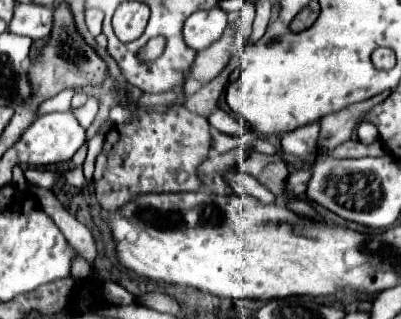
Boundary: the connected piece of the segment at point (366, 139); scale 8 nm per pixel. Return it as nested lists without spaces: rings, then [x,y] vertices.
[[[360,123],[358,125],[358,139],[362,143],[374,143],[378,139],[378,131],[372,123]]]

